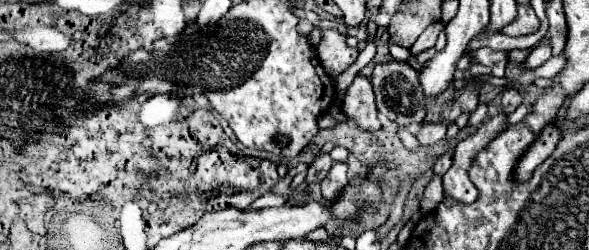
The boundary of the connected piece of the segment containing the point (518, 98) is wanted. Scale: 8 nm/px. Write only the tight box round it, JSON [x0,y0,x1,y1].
[502,89,522,115]

